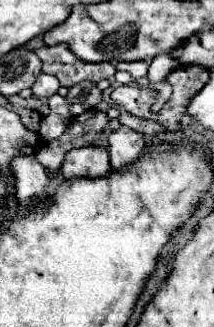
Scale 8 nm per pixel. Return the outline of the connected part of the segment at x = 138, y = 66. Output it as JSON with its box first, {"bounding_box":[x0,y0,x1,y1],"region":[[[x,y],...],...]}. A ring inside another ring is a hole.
{"bounding_box":[117,61,147,79],"region":[[[135,61],[135,63],[119,63],[117,69],[129,71],[131,77],[135,77],[135,79],[141,79],[143,75],[147,75],[147,63],[143,63],[143,61]]]}

